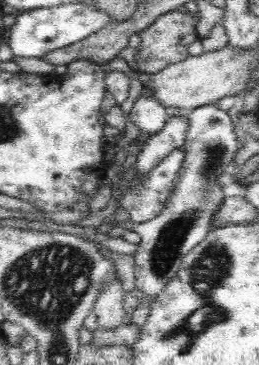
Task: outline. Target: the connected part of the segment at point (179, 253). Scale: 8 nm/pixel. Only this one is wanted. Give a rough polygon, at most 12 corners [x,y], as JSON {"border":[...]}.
{"border":[[214,105],[188,111],[184,160],[164,208],[134,253],[143,303],[177,275],[214,228],[225,200],[217,178],[241,144]]}

